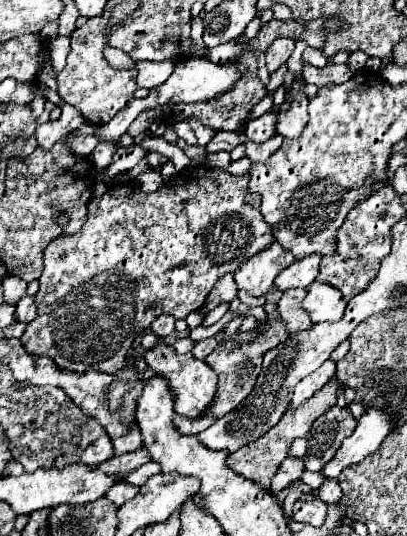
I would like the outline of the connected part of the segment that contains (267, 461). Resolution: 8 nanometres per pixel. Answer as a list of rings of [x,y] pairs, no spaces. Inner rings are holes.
[[[331,378],[331,382],[327,382],[327,386],[323,386],[323,390],[319,390],[319,394],[313,394],[307,402],[303,402],[303,406],[297,406],[295,410],[287,410],[283,414],[283,418],[279,420],[279,424],[273,426],[265,436],[261,436],[259,440],[243,446],[235,454],[229,454],[227,466],[235,474],[241,474],[247,480],[259,482],[259,486],[263,486],[263,490],[269,490],[269,484],[271,484],[271,478],[275,476],[275,470],[279,470],[283,458],[289,456],[291,442],[295,438],[303,438],[303,434],[307,434],[307,430],[311,430],[311,424],[315,422],[315,418],[319,418],[331,406],[337,404],[337,398],[339,398],[341,392],[343,392],[343,384],[337,378]]]

